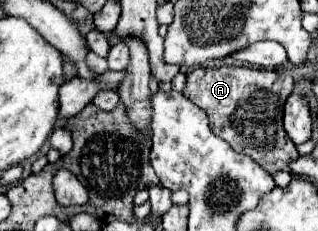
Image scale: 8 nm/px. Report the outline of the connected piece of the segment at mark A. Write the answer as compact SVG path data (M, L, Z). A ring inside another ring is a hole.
M198 67L188 73L188 83L182 93L194 105L198 105L208 113L212 133L216 133L220 139L230 143L230 147L236 149L238 153L250 155L268 173L274 173L278 169L290 171L288 161L298 157L296 145L292 143L292 139L286 135L282 127L282 109L292 91L294 91L294 79L288 73L254 69L254 67Z

